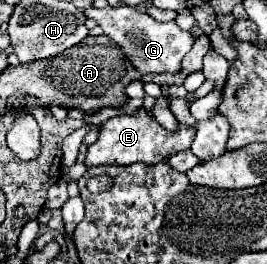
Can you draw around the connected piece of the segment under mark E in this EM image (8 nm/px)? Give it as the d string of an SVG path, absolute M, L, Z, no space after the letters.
M144 108L138 110L136 116L114 116L110 118L104 126L102 126L102 132L98 136L98 140L88 146L88 152L86 152L86 160L84 164L90 168L90 166L128 166L128 164L134 164L134 162L144 162L144 164L158 164L162 160L168 160L170 156L190 148L190 142L196 134L196 128L192 126L184 126L180 124L178 132L166 132L156 120L154 116L146 114Z

